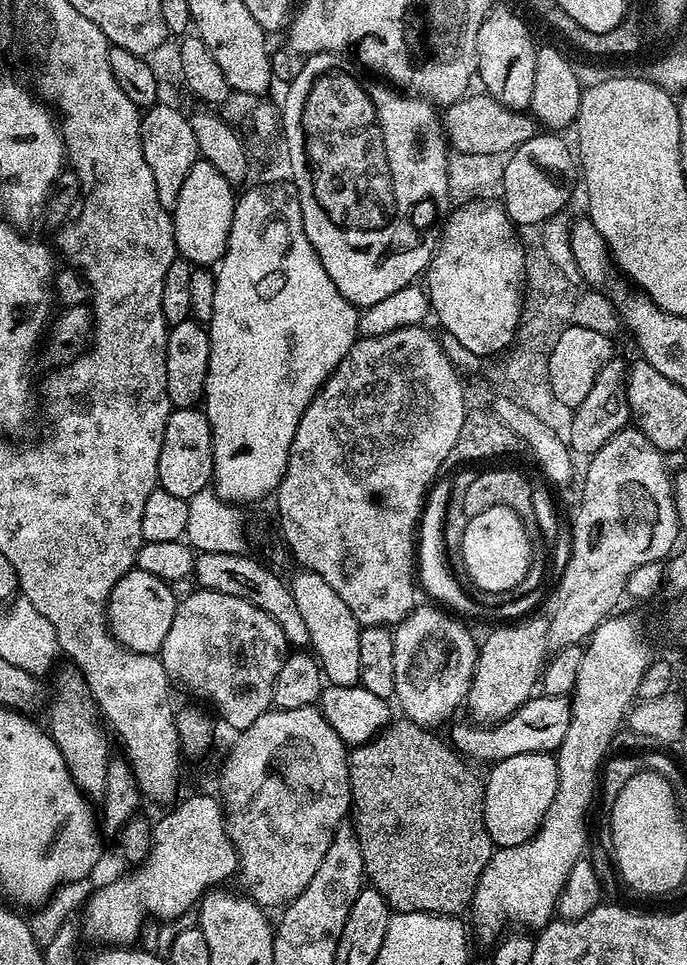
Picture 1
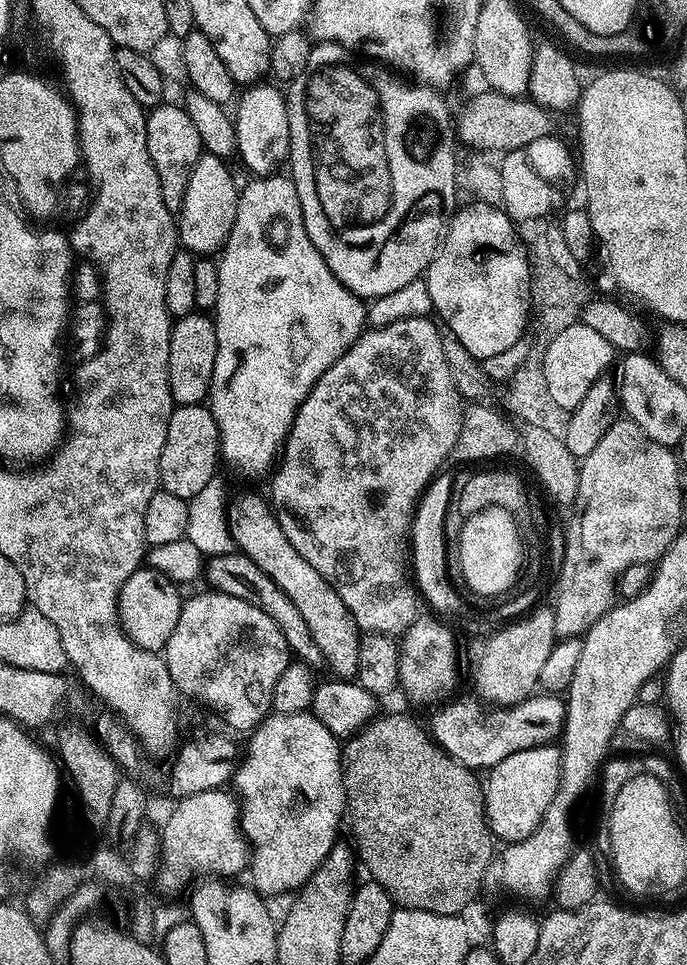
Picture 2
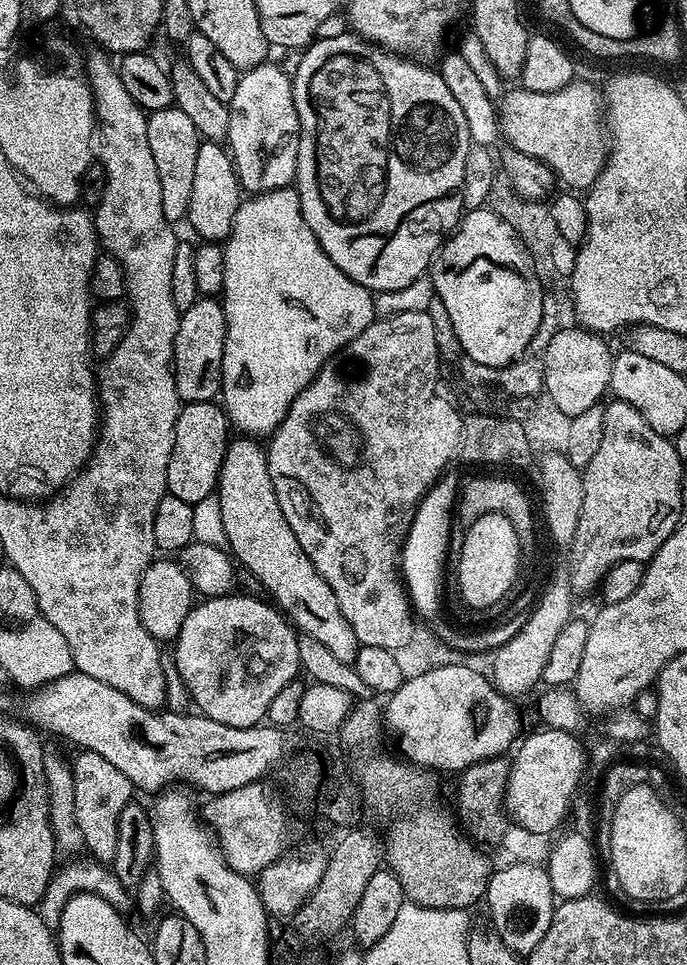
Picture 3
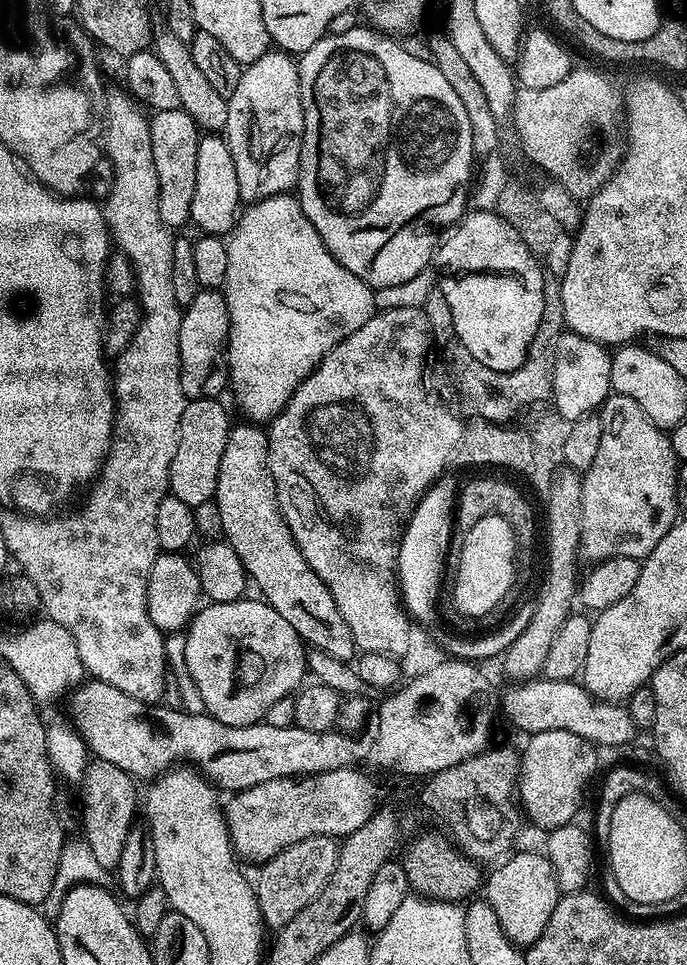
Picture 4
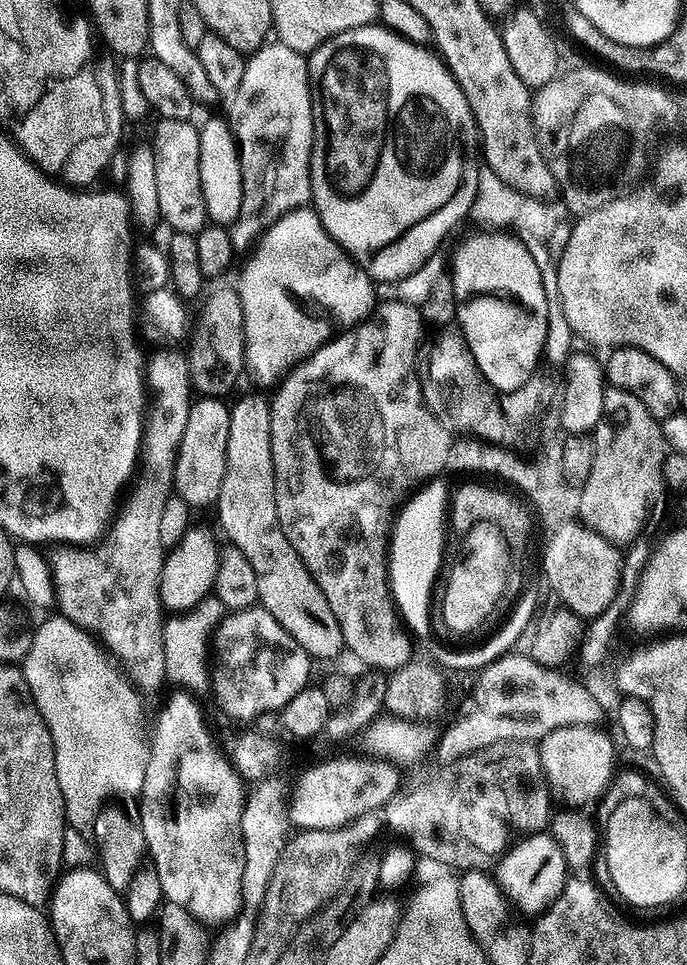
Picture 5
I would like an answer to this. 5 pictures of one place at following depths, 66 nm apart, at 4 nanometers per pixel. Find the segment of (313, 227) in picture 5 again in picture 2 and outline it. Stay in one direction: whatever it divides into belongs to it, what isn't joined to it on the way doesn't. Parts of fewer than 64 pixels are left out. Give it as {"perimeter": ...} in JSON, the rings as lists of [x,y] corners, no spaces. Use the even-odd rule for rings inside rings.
{"perimeter":[[[269,174],[256,176],[248,185],[239,189],[240,201],[234,218],[234,226],[230,230],[228,240],[224,243],[218,256],[218,302],[214,309],[216,321],[216,333],[218,334],[218,358],[214,358],[214,378],[212,379],[212,391],[210,393],[210,407],[214,418],[218,422],[220,431],[220,450],[225,461],[237,464],[248,472],[260,472],[263,468],[271,469],[278,453],[283,449],[284,439],[292,429],[292,423],[296,417],[296,411],[302,406],[302,402],[310,394],[312,387],[326,374],[326,370],[348,349],[361,332],[365,331],[368,318],[368,309],[361,297],[355,296],[326,266],[322,254],[310,242],[310,234],[306,234],[306,226],[302,218],[302,206],[298,198],[298,190],[294,186],[291,175]]]}

